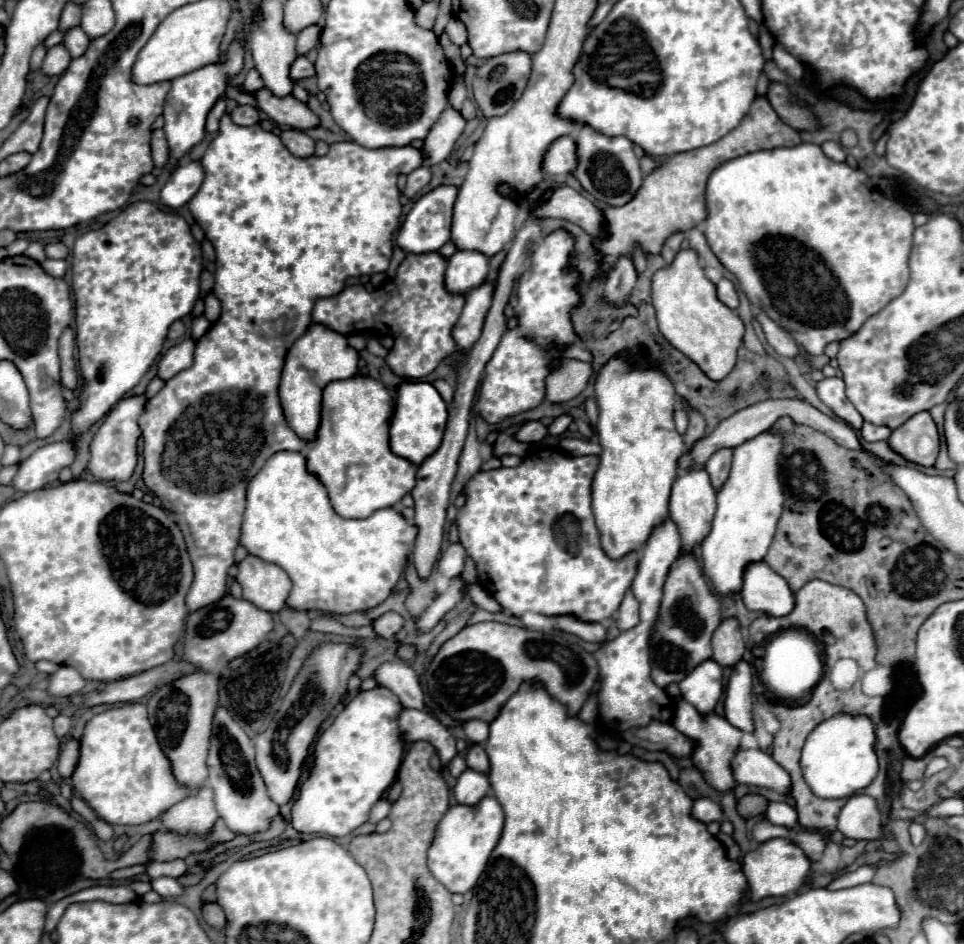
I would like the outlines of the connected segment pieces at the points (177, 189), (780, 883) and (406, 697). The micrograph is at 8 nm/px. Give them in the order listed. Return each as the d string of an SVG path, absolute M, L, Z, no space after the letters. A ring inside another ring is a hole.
M188 161L182 167L174 169L168 183L162 187L160 193L162 203L170 209L180 209L196 195L196 191L202 185L202 179L204 179L204 169L198 161Z
M770 839L764 845L760 845L758 849L744 855L742 871L750 885L748 899L758 901L762 897L780 897L780 895L784 897L788 893L794 893L794 891L806 887L810 871L812 871L812 861L790 839Z
M384 663L378 667L376 671L376 681L382 687L388 687L404 707L412 707L412 709L420 709L426 711L430 715L434 715L424 701L424 691L422 685L418 681L418 673L408 665L408 663Z

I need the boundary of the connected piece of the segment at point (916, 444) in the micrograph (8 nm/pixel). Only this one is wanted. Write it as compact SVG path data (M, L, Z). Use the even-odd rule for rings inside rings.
M928 411L916 413L916 417L910 417L904 425L900 425L900 429L892 431L890 447L912 463L932 467L940 451L938 429L936 423L932 423L934 421Z

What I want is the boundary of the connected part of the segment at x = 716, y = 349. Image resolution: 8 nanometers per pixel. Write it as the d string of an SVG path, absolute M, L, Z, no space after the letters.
M678 251L668 267L654 273L652 303L662 335L686 357L690 357L710 379L720 381L732 371L736 351L744 337L744 323L716 297L716 285L704 275L696 251Z

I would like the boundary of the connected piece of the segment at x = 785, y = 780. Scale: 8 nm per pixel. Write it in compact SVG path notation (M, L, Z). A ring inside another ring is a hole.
M738 749L730 763L730 769L736 783L746 783L750 787L762 787L772 789L780 795L790 795L790 775L772 759L772 755L760 749Z

